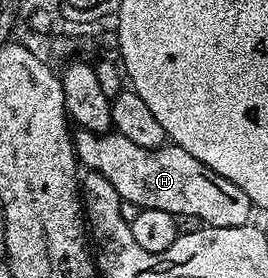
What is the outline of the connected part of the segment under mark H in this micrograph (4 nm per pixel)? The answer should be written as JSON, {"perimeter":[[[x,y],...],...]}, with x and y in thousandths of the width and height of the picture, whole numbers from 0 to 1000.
{"perimeter":[[[310,464],[272,486],[269,507],[280,558],[325,615],[381,626],[455,719],[485,719],[534,755],[597,748],[642,773],[746,777],[772,813],[806,820],[881,820],[937,795],[925,705],[866,647],[836,647],[836,633],[687,547],[687,532],[623,518],[593,540],[556,540],[422,475],[347,482]]]}

